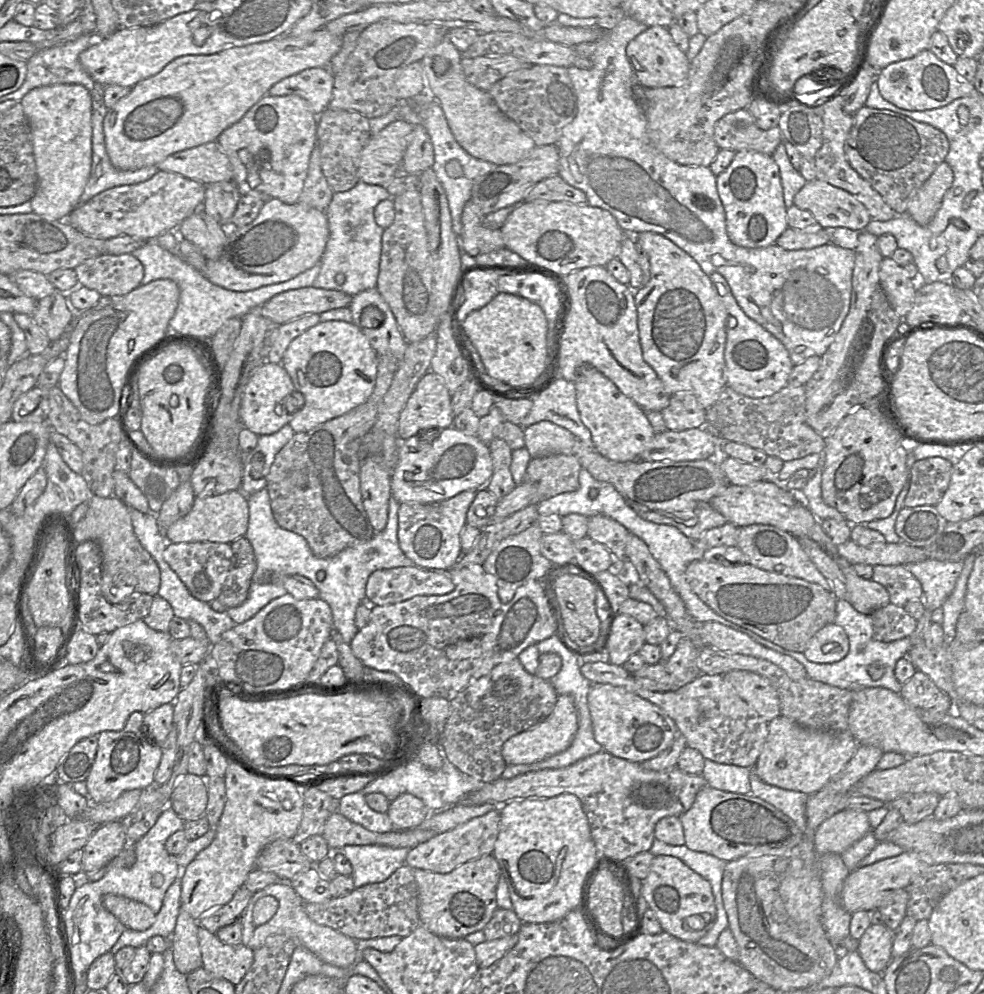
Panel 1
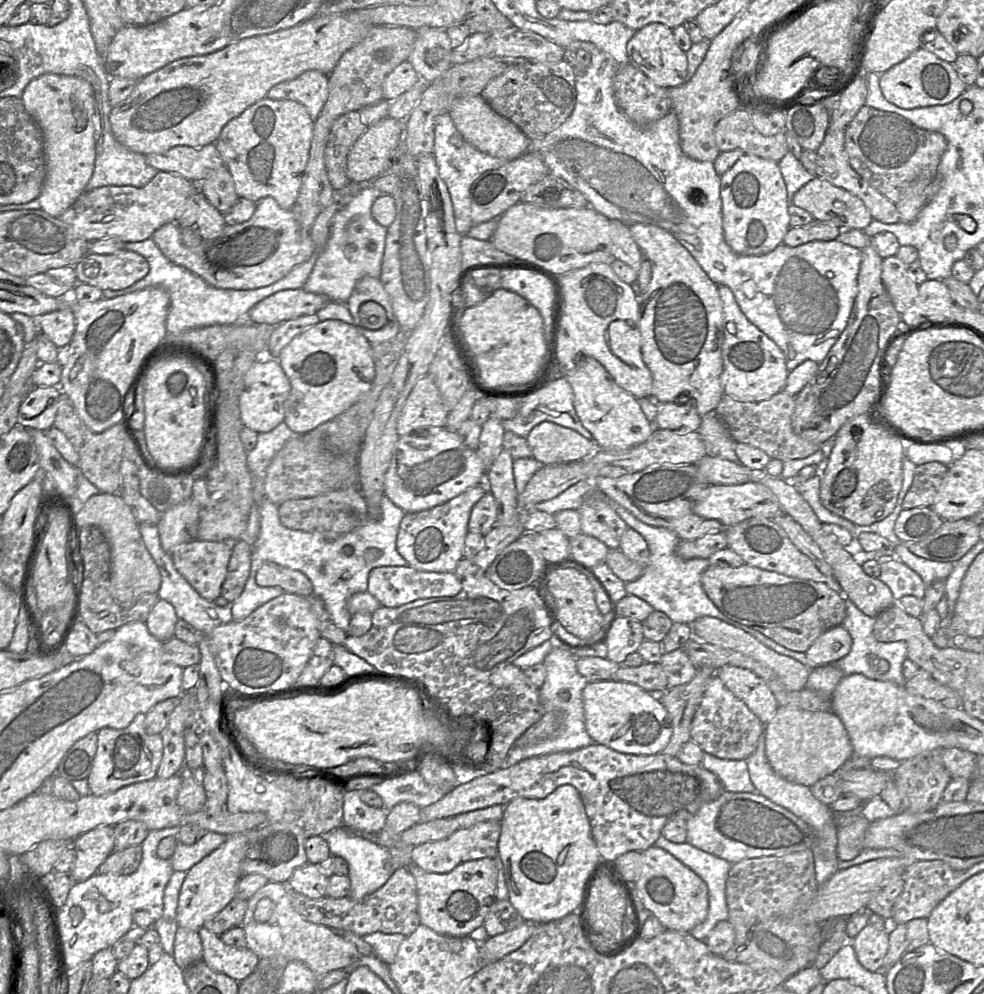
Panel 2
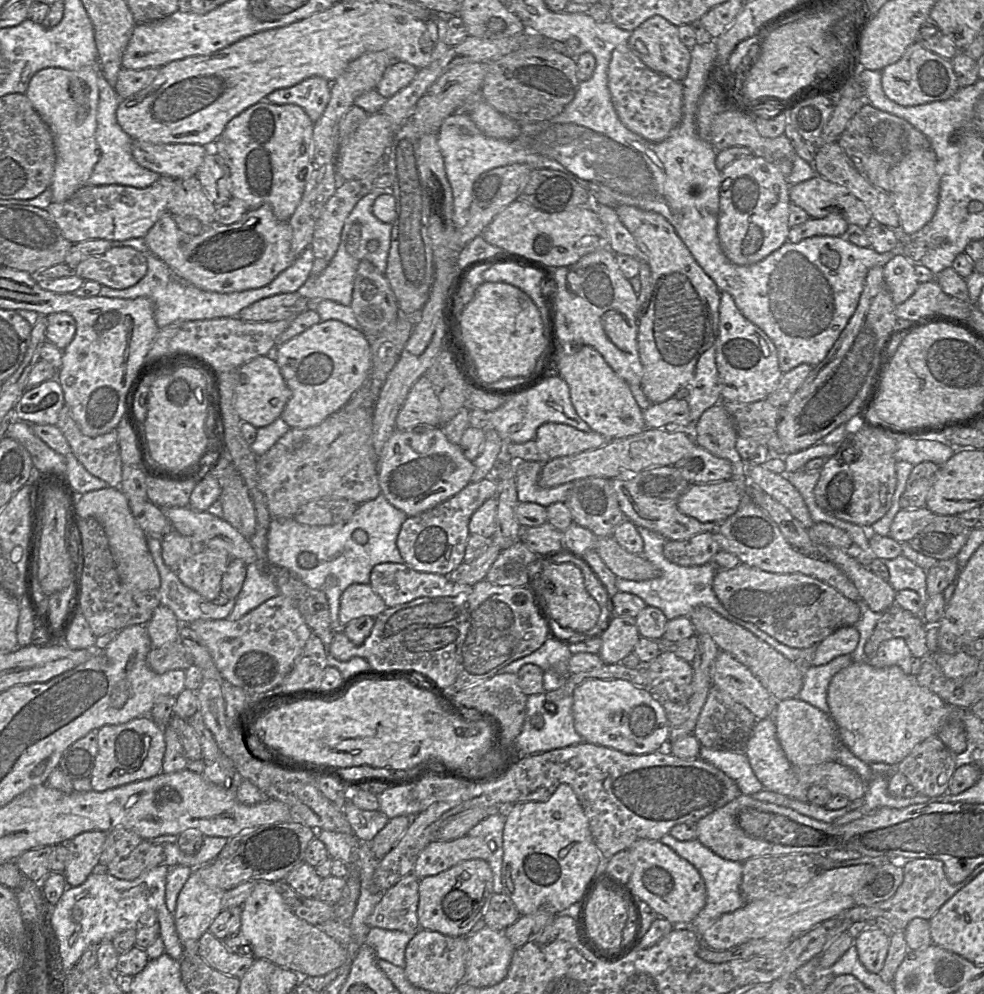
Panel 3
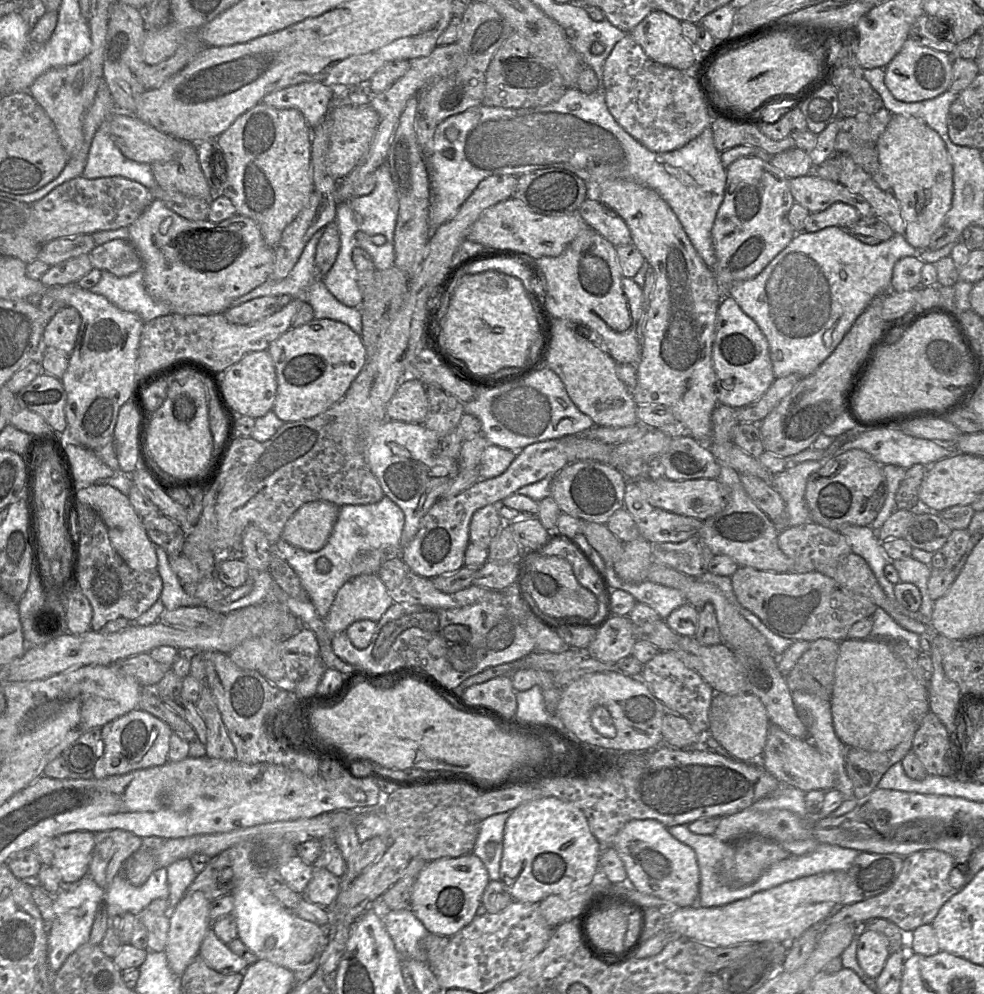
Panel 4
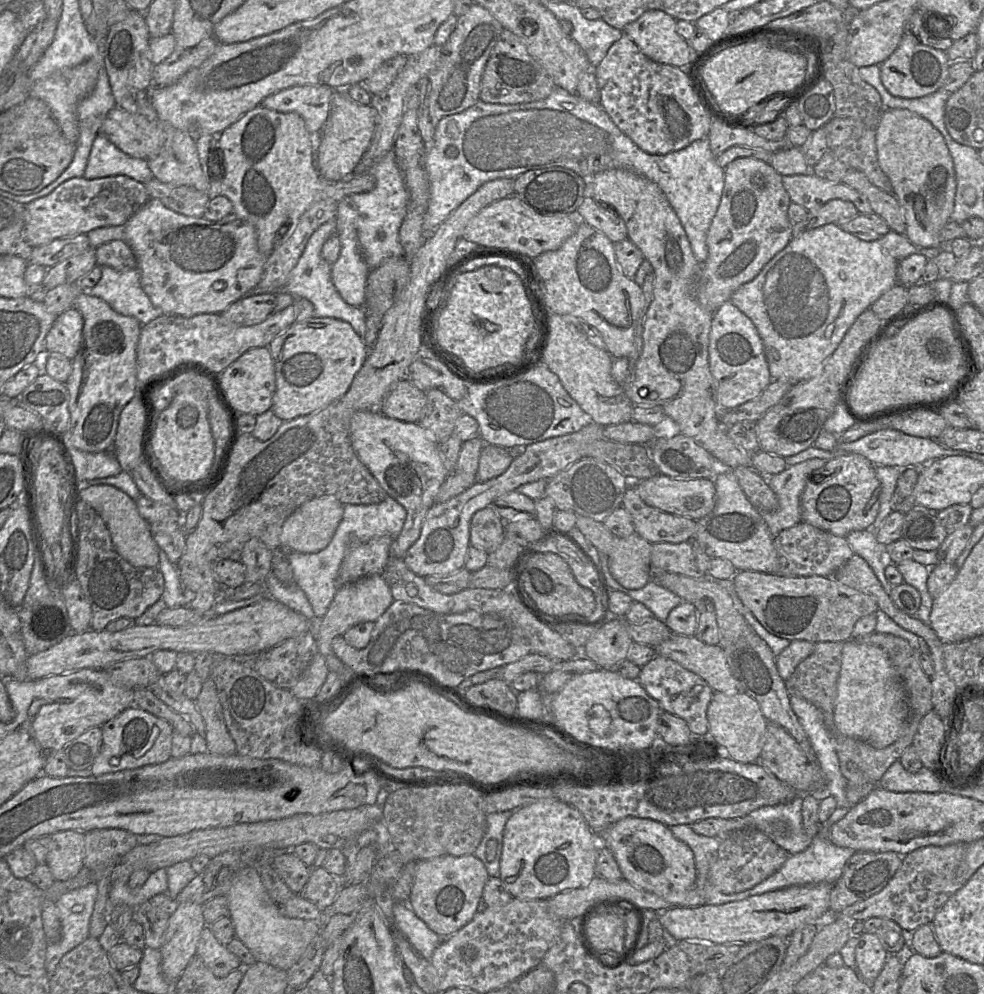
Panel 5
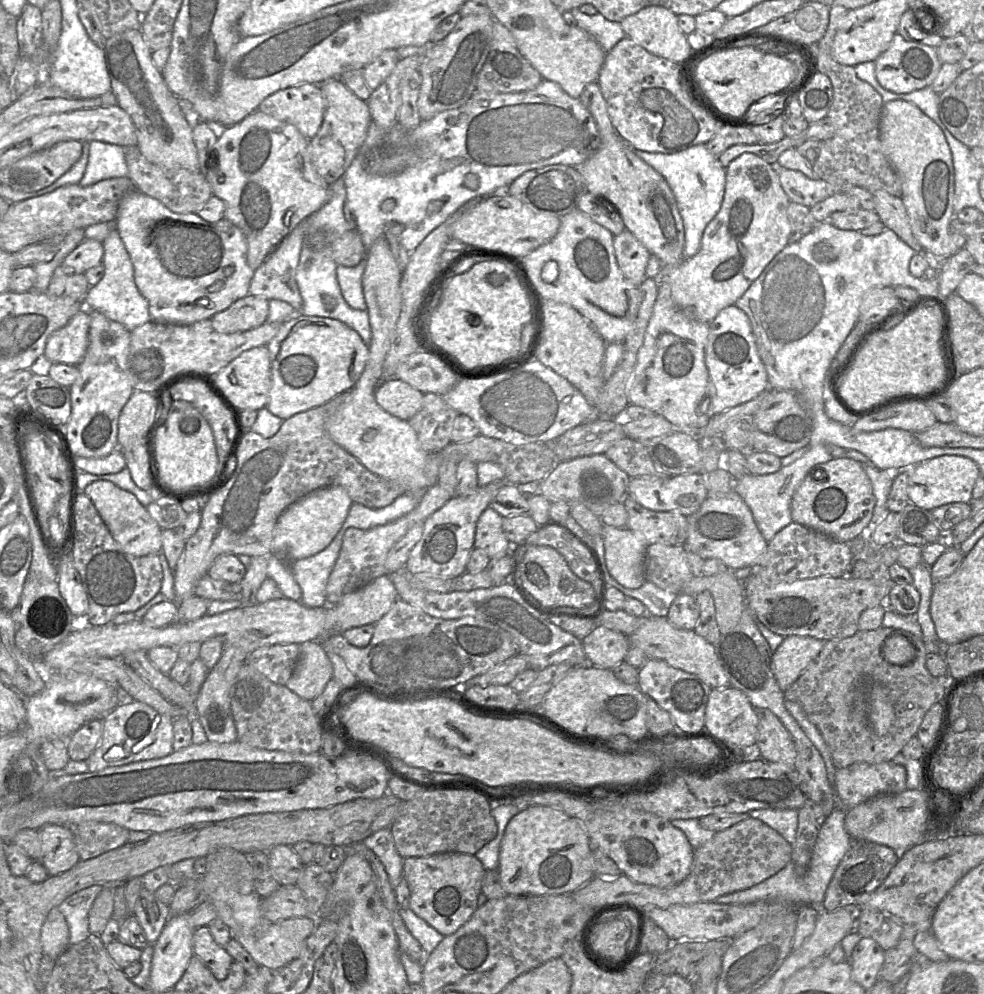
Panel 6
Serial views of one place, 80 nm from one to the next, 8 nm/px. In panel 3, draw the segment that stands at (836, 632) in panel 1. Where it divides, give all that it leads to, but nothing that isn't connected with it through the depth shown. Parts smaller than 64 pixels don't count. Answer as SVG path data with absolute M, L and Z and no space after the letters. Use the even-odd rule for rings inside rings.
M854 625L836 630L817 644L812 661L813 666L827 664L841 655L851 655L859 643L859 638L859 631Z

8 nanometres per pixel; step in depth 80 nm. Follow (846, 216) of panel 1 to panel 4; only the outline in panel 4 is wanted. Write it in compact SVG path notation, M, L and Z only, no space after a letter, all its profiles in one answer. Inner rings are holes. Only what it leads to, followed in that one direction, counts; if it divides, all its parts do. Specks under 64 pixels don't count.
M806 174L789 179L790 191L796 203L810 213L820 212L835 202L853 206L860 217L873 216L870 204L859 194L852 193L842 184Z

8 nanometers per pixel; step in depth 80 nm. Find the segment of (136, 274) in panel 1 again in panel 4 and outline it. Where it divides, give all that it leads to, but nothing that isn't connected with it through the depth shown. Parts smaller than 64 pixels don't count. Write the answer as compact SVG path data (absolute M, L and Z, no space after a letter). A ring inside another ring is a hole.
M113 239L96 246L89 254L93 268L127 277L142 269L142 259L131 241Z

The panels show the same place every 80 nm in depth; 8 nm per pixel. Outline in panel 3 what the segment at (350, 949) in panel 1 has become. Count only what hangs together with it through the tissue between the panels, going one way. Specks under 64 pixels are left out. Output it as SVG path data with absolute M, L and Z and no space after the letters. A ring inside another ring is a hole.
M273 882L255 883L242 905L240 934L249 942L255 958L269 960L304 977L326 975L339 969L349 958L347 946L327 935L319 926L296 916Z

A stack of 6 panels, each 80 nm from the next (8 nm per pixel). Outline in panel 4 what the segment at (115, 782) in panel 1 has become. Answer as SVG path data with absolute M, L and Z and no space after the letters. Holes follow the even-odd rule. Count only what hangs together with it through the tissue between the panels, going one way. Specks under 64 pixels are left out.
M141 709L108 722L101 728L103 753L92 770L95 779L124 775L134 770L161 766L168 762L169 740L172 729L162 720Z

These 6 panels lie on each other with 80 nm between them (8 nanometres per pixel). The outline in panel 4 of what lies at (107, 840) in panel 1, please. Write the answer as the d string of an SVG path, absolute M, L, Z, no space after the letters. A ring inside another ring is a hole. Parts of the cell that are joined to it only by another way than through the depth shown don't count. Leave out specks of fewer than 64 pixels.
M74 831L62 834L55 839L55 852L54 858L52 860L52 867L58 873L61 880L61 889L62 884L74 884L80 881L85 875L88 875L89 872L89 863L91 860L91 853L94 848L94 833L87 831Z

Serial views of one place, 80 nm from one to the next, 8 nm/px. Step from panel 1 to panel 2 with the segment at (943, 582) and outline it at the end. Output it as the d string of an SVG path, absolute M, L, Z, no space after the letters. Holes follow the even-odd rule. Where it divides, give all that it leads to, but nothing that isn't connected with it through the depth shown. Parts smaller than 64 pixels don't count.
M904 543L895 547L895 558L918 573L927 586L937 580L946 580L954 570L954 563L934 561L917 556Z

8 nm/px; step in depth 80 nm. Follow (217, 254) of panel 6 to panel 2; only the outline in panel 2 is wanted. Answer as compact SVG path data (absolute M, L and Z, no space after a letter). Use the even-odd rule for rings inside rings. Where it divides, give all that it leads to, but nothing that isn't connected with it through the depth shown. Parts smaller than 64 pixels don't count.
M272 197L260 200L248 221L226 224L220 237L202 241L197 247L186 247L182 243L180 228L175 222L163 225L151 238L170 261L221 289L251 290L269 286L318 253L310 233L302 231L292 209L281 208Z

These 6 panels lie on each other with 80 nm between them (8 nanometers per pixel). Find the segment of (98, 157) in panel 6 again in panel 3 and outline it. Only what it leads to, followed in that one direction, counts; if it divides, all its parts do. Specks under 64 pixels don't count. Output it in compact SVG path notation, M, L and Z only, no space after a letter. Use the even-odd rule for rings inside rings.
M98 71L99 101L97 108L96 142L99 146L99 160L87 184L92 186L118 184L135 188L146 188L157 181L161 175L139 165L132 155L132 139L124 132L117 121L117 108L120 104L114 88Z

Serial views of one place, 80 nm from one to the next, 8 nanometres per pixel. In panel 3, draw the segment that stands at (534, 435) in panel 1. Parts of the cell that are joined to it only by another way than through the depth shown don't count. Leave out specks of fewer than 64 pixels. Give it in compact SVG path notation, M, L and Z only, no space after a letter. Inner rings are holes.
M544 423L536 430L534 441L550 459L572 456L606 445L610 440L599 433L580 431L561 423Z

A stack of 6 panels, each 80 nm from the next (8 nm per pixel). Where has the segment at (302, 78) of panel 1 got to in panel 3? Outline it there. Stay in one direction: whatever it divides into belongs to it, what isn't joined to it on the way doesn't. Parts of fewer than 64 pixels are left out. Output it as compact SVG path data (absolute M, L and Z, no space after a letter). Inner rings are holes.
M319 76L307 78L291 87L271 92L266 101L272 104L300 106L315 123L323 114L331 96L331 83Z

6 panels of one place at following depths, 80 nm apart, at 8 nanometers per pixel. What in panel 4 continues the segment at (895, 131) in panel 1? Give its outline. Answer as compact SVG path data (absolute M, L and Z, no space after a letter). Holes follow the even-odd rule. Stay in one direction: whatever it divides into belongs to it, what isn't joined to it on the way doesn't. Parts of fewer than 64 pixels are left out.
M884 107L872 114L845 117L835 140L835 152L847 154L869 175L880 171L876 143L892 114Z

